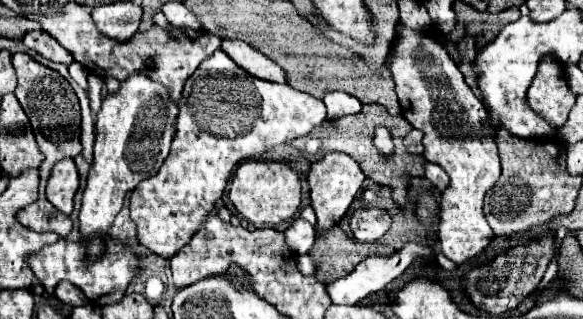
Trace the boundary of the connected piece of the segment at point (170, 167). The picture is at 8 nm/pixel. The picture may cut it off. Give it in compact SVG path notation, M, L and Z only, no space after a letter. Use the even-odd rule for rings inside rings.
M216 49L204 59L190 81L186 81L178 107L178 131L170 155L158 175L144 179L130 197L130 217L138 225L140 243L164 255L164 259L174 257L214 211L230 173L240 161L264 153L274 145L304 137L326 119L326 107L320 99L296 91L288 83L278 85L250 77L250 73L230 61L222 49ZM252 107L256 107L256 119L250 121L250 117L254 117ZM202 117L248 117L250 125L246 133L226 137L214 133L206 121L202 123Z

